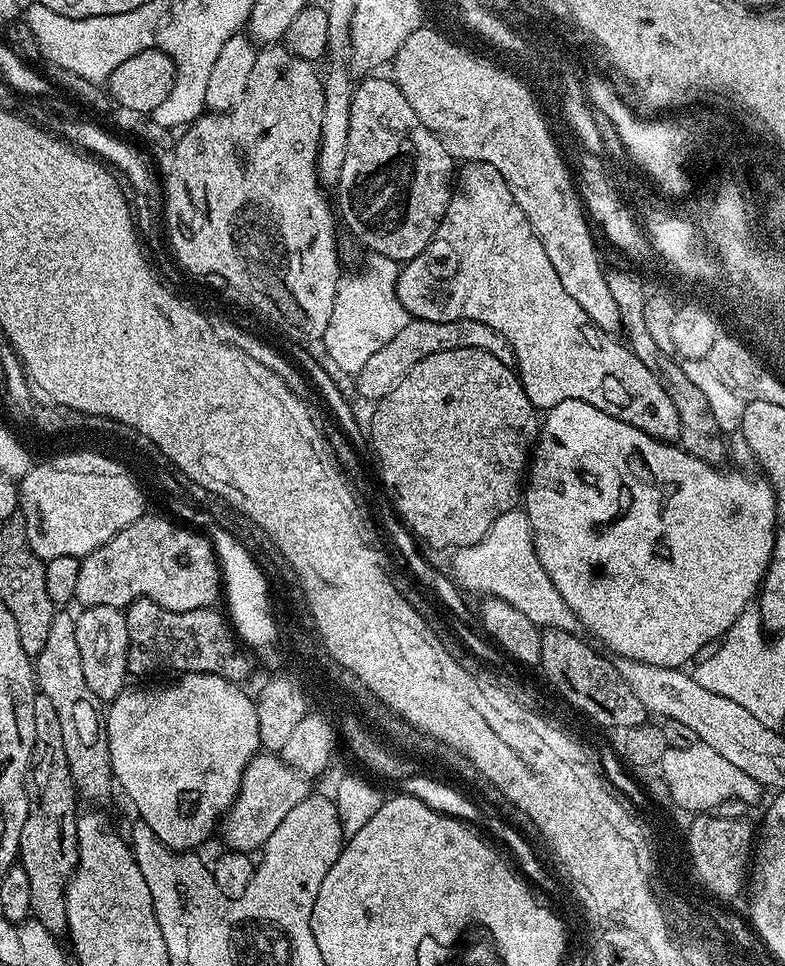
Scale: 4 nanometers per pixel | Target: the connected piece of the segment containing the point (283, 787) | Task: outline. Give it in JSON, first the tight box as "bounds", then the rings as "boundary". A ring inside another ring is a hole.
{"bounds":[218,751,310,854],"boundary":[[[261,751],[252,757],[244,768],[240,789],[235,802],[228,807],[227,812],[220,817],[218,836],[224,839],[223,847],[233,852],[247,852],[249,854],[263,849],[264,843],[278,830],[278,825],[302,798],[310,795],[309,777],[301,772],[293,772],[280,759],[279,755]]]}

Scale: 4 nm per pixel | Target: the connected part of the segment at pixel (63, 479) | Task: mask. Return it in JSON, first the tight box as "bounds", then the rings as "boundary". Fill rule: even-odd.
{"bounds":[18,450,140,561],"boundary":[[[71,450],[72,452],[64,452],[61,456],[52,456],[49,460],[33,463],[28,469],[25,476],[19,477],[18,491],[20,493],[19,515],[23,516],[26,522],[26,538],[30,542],[30,550],[34,550],[34,554],[38,554],[38,558],[42,561],[50,558],[66,558],[67,556],[85,557],[91,554],[94,550],[98,550],[98,546],[102,546],[106,542],[110,542],[110,538],[114,538],[114,534],[118,534],[122,530],[126,530],[127,523],[130,520],[138,522],[140,517],[137,513],[140,512],[140,495],[139,490],[135,488],[134,482],[130,478],[128,469],[118,461],[111,460],[101,452],[92,452],[89,450]]]}

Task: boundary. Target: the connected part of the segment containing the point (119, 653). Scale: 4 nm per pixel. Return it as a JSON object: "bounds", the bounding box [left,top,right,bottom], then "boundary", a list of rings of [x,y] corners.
{"bounds":[74,606,130,702],"boundary":[[[114,606],[81,607],[79,611],[75,613],[74,638],[78,638],[78,651],[82,658],[86,686],[90,686],[90,690],[94,690],[94,694],[98,694],[102,702],[110,702],[118,693],[124,691],[130,680],[124,612]]]}

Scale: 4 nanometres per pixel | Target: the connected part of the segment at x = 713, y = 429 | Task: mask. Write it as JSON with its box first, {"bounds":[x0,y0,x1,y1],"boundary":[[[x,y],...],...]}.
{"bounds":[607,271,728,466],"boundary":[[[612,271],[607,273],[607,277],[610,294],[614,294],[614,302],[618,302],[623,335],[628,335],[626,337],[628,347],[642,362],[642,366],[646,366],[646,370],[650,370],[660,379],[662,390],[666,390],[666,394],[670,394],[670,402],[674,402],[674,406],[678,410],[679,447],[702,462],[713,466],[723,465],[723,460],[728,456],[728,448],[724,445],[726,434],[718,426],[718,422],[710,410],[710,402],[706,402],[702,390],[698,390],[698,386],[694,386],[694,382],[690,382],[690,378],[686,378],[683,363],[679,359],[667,356],[662,350],[658,350],[654,338],[650,338],[650,334],[646,330],[646,314],[644,313],[646,291],[644,292],[643,286],[640,285],[639,278],[631,276],[628,272]]]}

